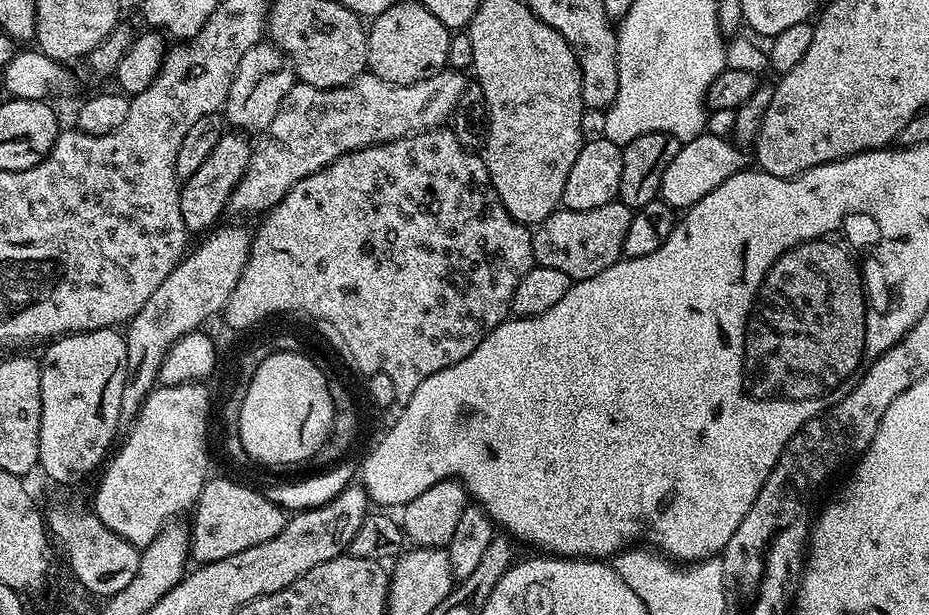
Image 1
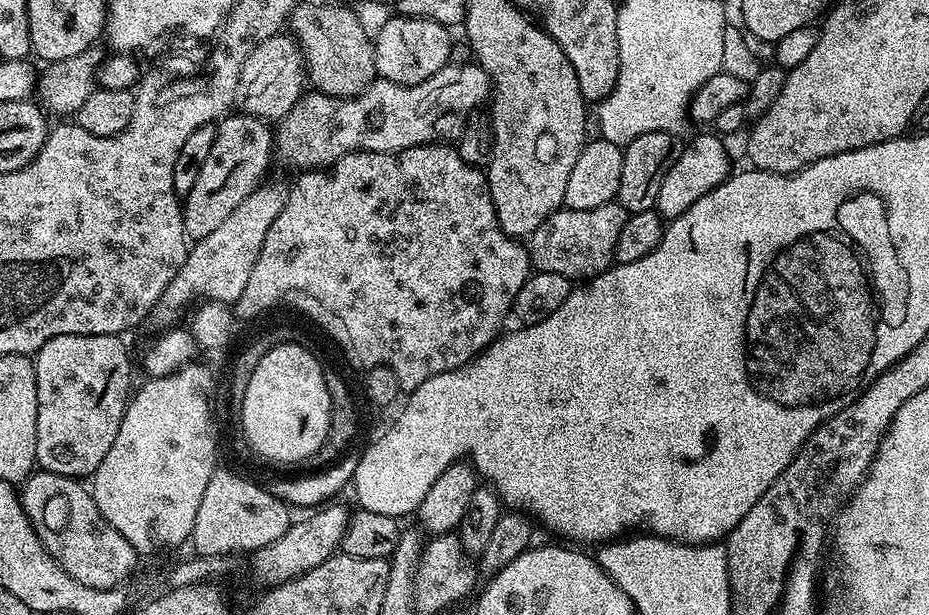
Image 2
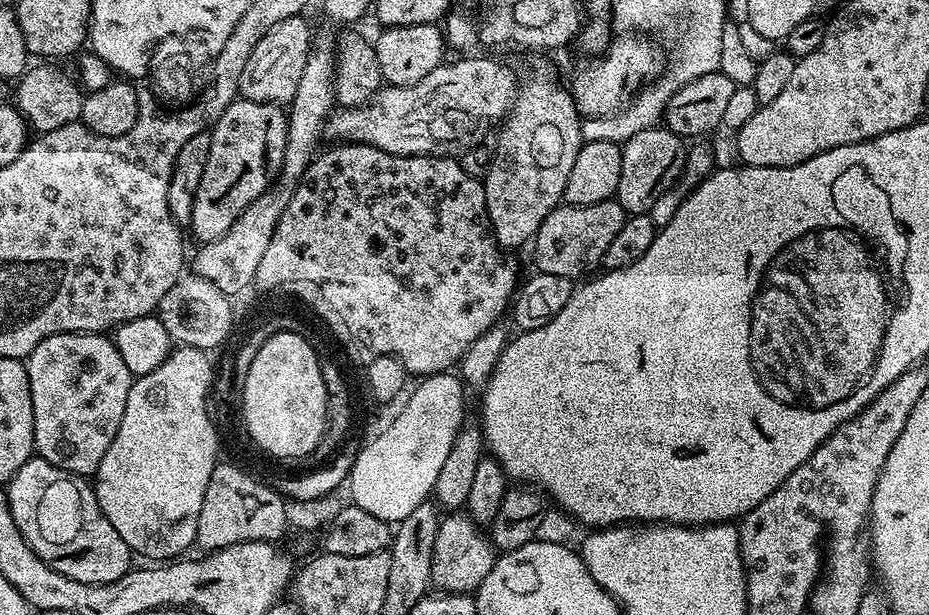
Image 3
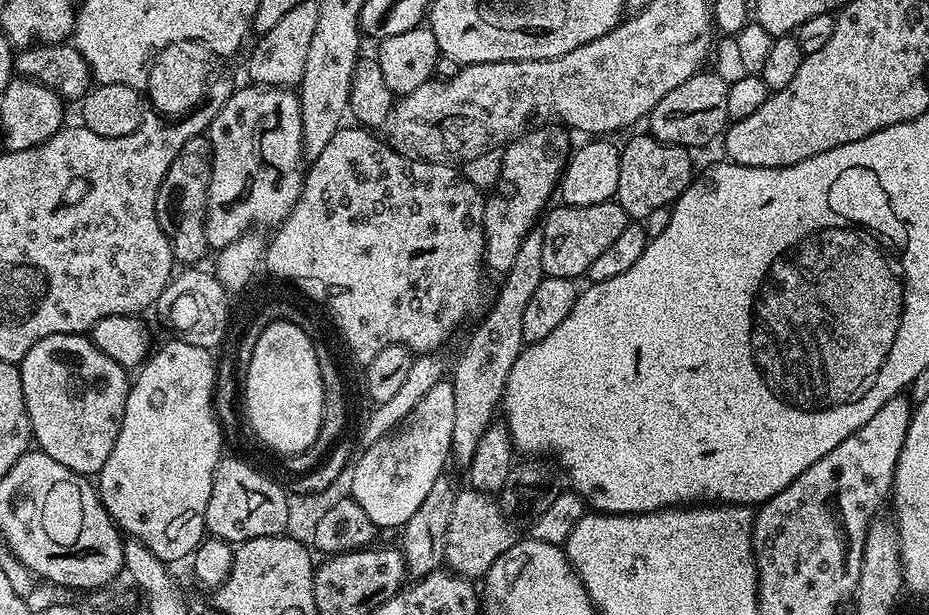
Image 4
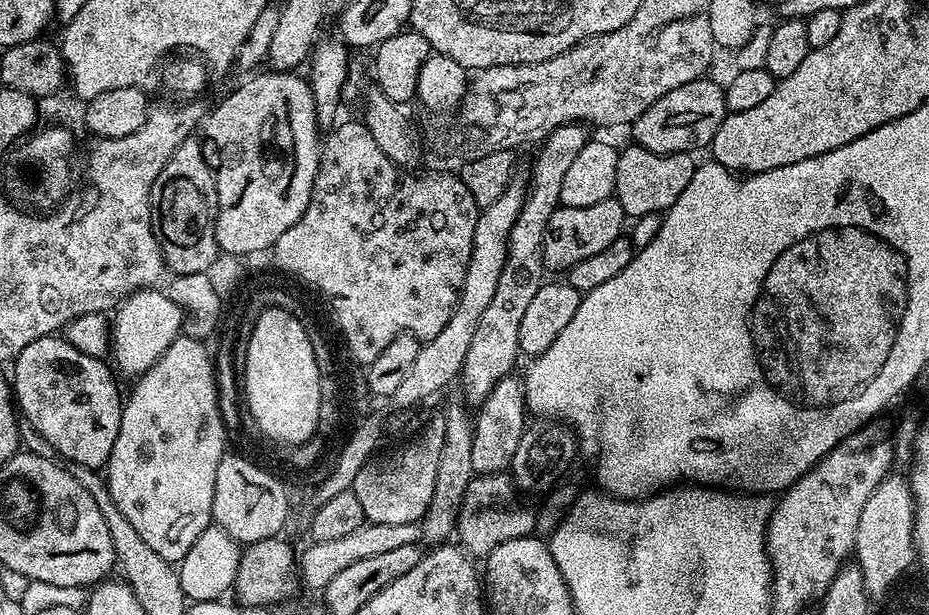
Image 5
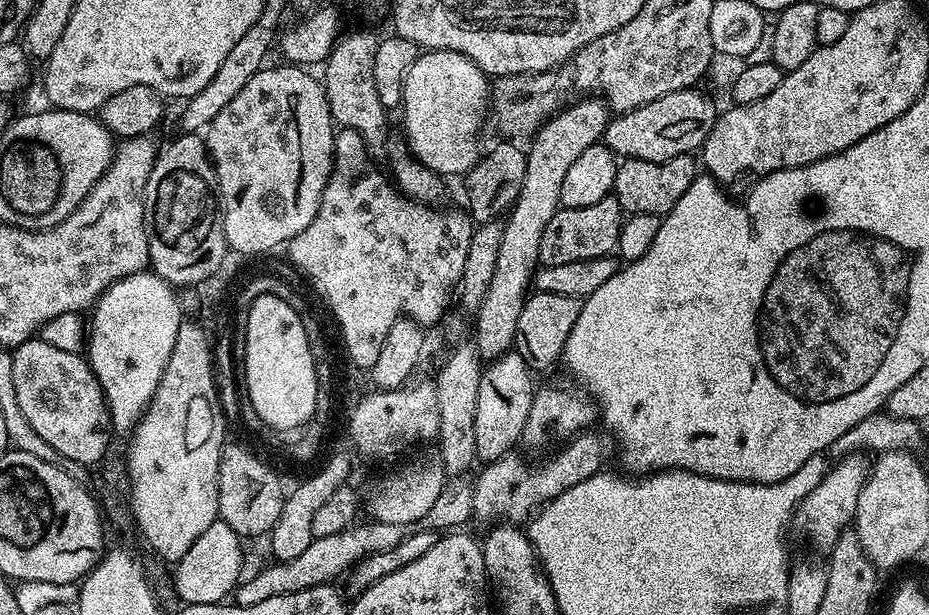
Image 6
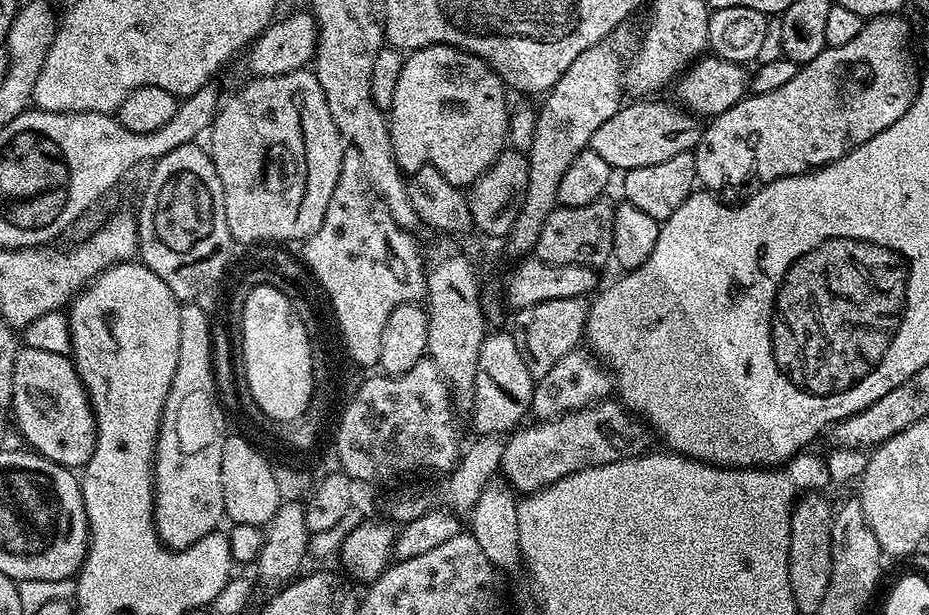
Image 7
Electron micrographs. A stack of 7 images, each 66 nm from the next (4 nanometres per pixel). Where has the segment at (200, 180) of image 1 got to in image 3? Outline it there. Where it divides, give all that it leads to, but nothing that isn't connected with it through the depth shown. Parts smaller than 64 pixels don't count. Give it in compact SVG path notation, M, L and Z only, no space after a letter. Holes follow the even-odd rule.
M237 98L232 101L210 129L210 158L206 158L206 170L202 170L202 182L198 182L198 194L194 194L194 214L190 231L201 245L214 242L234 226L234 218L267 190L280 174L284 165L284 151L288 141L288 118L279 104L254 102Z

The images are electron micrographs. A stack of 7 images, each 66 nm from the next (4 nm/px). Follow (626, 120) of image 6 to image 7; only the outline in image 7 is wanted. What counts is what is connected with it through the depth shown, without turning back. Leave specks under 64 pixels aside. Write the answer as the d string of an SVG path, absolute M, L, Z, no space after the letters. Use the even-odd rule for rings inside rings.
M644 98L639 102L625 103L594 134L592 147L613 170L627 170L638 166L654 166L654 162L666 162L674 154L691 152L700 141L701 117L691 113L679 103L663 104L660 98Z

